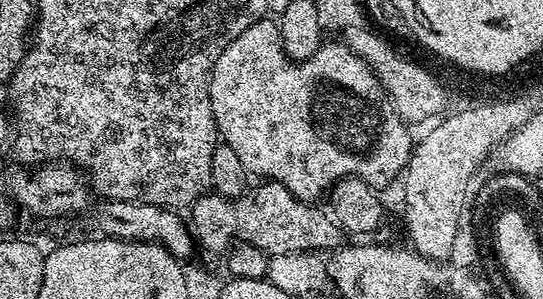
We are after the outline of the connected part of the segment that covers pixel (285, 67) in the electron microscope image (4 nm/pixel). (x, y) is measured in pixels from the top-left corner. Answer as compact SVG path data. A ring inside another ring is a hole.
M262 19L256 21L251 27L247 27L247 31L243 31L243 35L239 35L239 39L232 41L223 51L223 55L219 55L219 59L215 59L215 67L209 76L209 98L220 140L227 147L231 147L236 155L239 155L240 162L250 175L257 179L283 183L283 187L287 187L287 191L291 191L291 195L295 195L300 201L320 202L320 197L324 193L326 196L327 191L332 190L342 177L358 177L361 181L366 181L367 184L374 187L382 187L381 185L395 180L396 177L398 180L404 174L409 157L413 154L415 137L409 134L410 126L397 114L393 102L389 100L385 89L381 86L381 80L373 74L369 64L359 55L355 55L355 51L351 51L349 46L344 43L322 44L321 49L315 51L315 55L311 55L311 59L292 61L283 51L278 22L269 20Z

